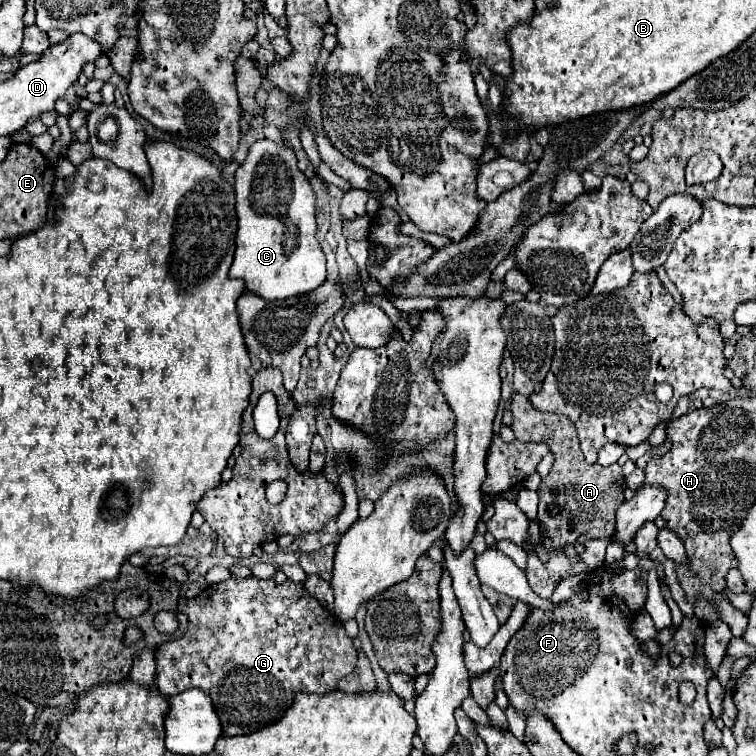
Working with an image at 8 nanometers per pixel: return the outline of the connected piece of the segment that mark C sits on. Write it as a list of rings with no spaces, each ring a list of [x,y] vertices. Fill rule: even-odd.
[[[270,139],[256,141],[234,177],[238,233],[230,277],[244,279],[246,291],[268,301],[288,299],[322,285],[326,257],[316,241],[316,197],[310,181],[296,167],[294,151]]]

